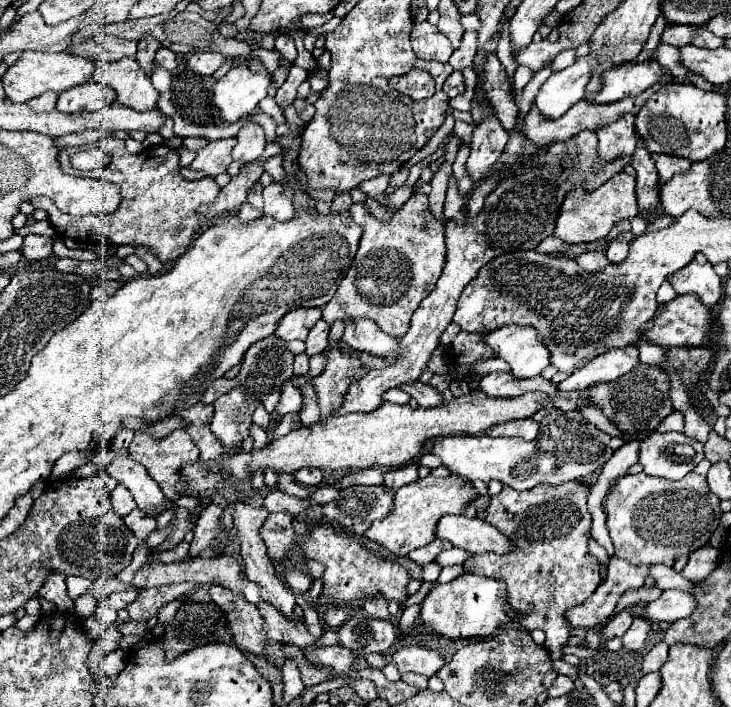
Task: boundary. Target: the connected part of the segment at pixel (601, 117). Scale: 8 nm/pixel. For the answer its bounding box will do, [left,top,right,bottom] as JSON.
[524,78,676,146]

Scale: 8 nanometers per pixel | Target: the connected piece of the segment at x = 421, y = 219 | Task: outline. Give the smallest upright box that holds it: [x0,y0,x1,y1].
[322,194,446,338]

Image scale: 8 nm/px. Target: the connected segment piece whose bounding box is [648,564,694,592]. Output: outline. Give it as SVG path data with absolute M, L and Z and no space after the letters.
M656 564L656 566L650 566L650 574L654 580L656 580L656 586L660 590L668 590L668 588L680 588L684 592L692 592L694 588L694 582L688 582L682 574L678 574L674 568L668 568L668 566L662 566L662 564Z

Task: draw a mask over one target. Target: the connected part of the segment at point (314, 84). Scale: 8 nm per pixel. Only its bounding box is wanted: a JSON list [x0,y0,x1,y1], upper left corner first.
[308,70,328,92]

